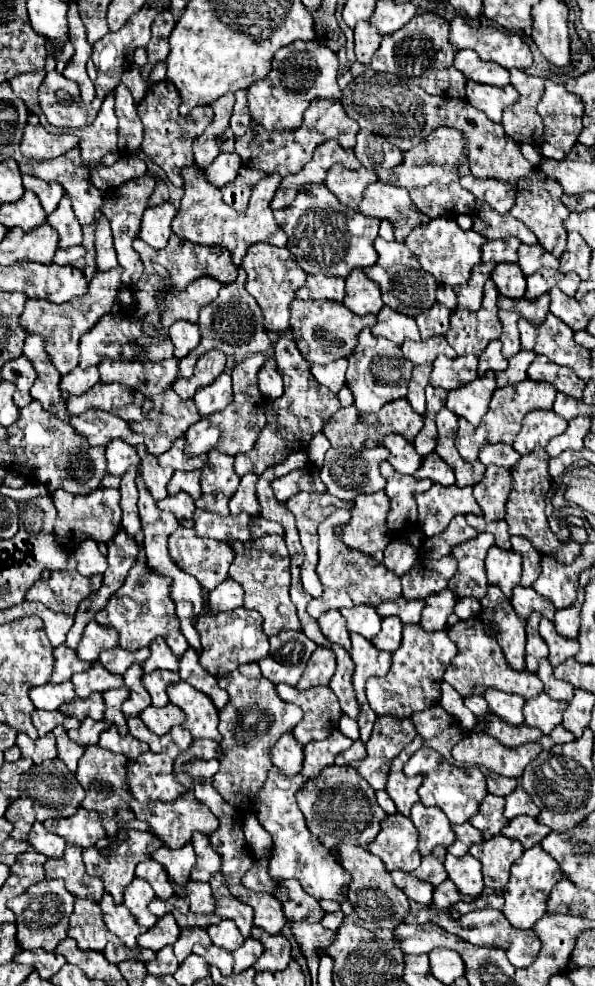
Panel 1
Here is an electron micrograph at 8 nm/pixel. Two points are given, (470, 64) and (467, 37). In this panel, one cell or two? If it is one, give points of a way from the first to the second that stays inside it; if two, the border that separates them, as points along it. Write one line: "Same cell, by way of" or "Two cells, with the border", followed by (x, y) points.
Two cells, with the border (458, 49), (474, 50), (479, 58), (496, 62), (510, 71)

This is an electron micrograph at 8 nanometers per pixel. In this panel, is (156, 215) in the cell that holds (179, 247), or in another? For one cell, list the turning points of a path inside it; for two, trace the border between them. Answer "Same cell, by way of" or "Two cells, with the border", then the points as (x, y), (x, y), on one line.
Two cells, with the border (138, 237), (154, 249), (162, 250), (167, 246), (167, 242), (173, 234)

